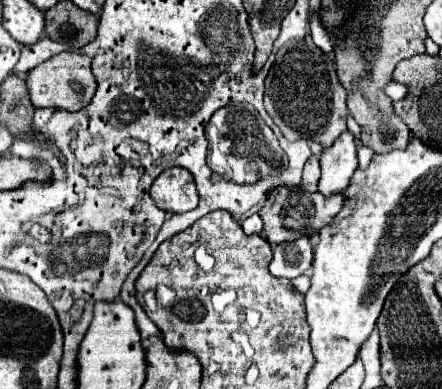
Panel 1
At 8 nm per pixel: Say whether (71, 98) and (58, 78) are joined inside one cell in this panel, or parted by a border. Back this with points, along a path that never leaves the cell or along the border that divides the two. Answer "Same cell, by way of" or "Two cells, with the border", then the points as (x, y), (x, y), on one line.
Same cell, by way of (65, 88)

